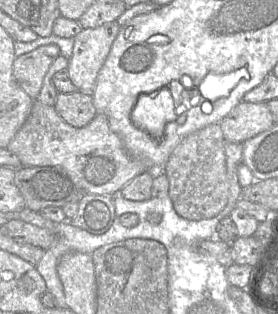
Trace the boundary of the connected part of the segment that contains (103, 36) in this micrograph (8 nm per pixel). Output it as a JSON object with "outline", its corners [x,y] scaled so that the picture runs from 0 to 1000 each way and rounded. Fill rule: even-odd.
{"outline":[[[406,67],[345,89],[295,92],[266,118],[263,166],[237,223],[281,290],[331,299],[349,242],[432,89]]]}

